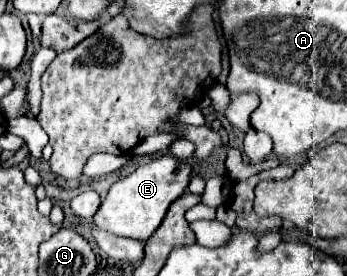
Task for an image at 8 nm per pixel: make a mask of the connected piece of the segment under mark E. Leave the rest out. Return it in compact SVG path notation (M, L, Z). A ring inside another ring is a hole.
M163 153L157 159L149 161L147 165L137 167L127 177L119 179L103 199L99 211L93 217L93 225L109 231L119 237L129 237L137 241L147 241L155 229L161 225L169 205L179 199L189 185L193 165L177 159L171 153Z

